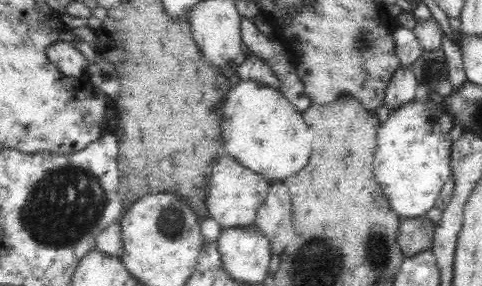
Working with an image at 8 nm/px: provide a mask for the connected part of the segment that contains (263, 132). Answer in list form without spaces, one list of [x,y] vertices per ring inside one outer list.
[[[255,81],[233,85],[221,105],[222,141],[225,150],[237,164],[277,184],[299,173],[311,155],[311,139],[305,139],[307,125],[295,106],[277,89]]]

